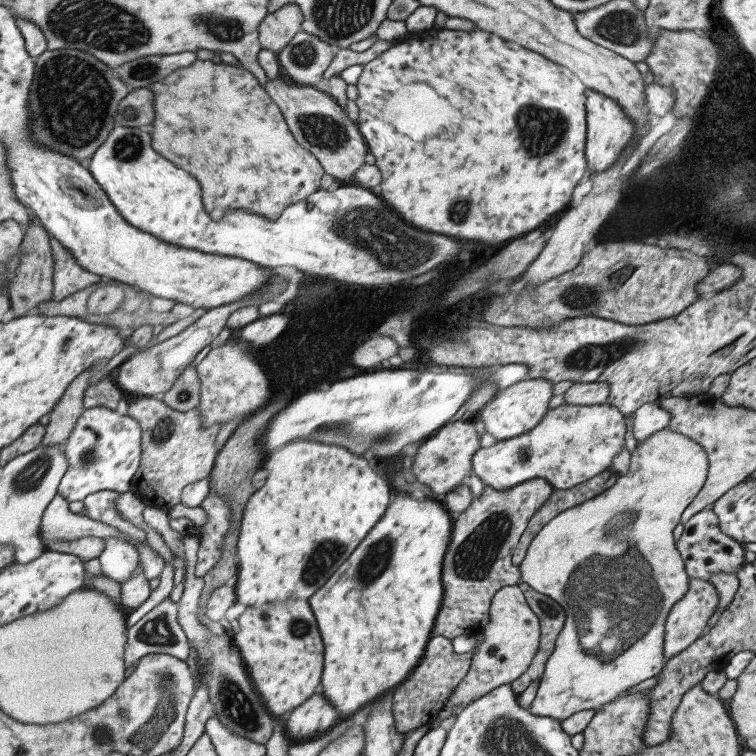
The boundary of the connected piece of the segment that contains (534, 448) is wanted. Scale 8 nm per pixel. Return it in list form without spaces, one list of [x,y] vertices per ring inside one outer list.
[[[563,404],[548,409],[543,419],[528,432],[480,447],[473,456],[473,473],[494,490],[506,490],[527,480],[542,477],[556,489],[567,489],[611,470],[613,458],[621,453],[626,436],[626,419],[618,408],[606,404]]]

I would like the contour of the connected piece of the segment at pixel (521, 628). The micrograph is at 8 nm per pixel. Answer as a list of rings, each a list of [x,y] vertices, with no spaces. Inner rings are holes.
[[[518,585],[503,586],[493,596],[488,624],[483,628],[484,641],[478,647],[478,653],[471,659],[471,665],[462,682],[456,687],[452,696],[446,701],[444,709],[435,720],[449,723],[454,713],[463,709],[478,697],[503,684],[513,683],[526,672],[539,647],[541,626],[539,618],[534,614]]]

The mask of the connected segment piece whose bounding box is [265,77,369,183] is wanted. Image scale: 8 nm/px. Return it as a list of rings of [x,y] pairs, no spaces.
[[[279,77],[269,80],[265,91],[279,106],[296,142],[320,161],[326,174],[333,176],[338,183],[352,179],[365,163],[369,148],[357,123],[348,118],[344,107],[333,96],[315,89],[312,85],[288,84]]]

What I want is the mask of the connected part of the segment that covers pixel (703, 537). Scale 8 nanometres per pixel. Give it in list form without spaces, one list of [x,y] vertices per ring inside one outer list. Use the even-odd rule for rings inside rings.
[[[701,510],[684,524],[683,533],[675,542],[682,558],[685,560],[686,572],[689,578],[699,578],[709,581],[715,572],[736,573],[745,563],[743,543],[730,538],[719,527],[719,518],[712,510]]]

